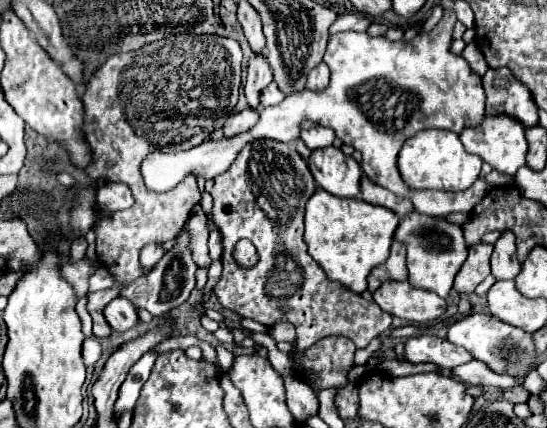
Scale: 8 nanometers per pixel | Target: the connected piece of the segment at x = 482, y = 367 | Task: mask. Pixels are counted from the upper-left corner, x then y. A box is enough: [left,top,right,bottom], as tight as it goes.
[453,360,517,388]

